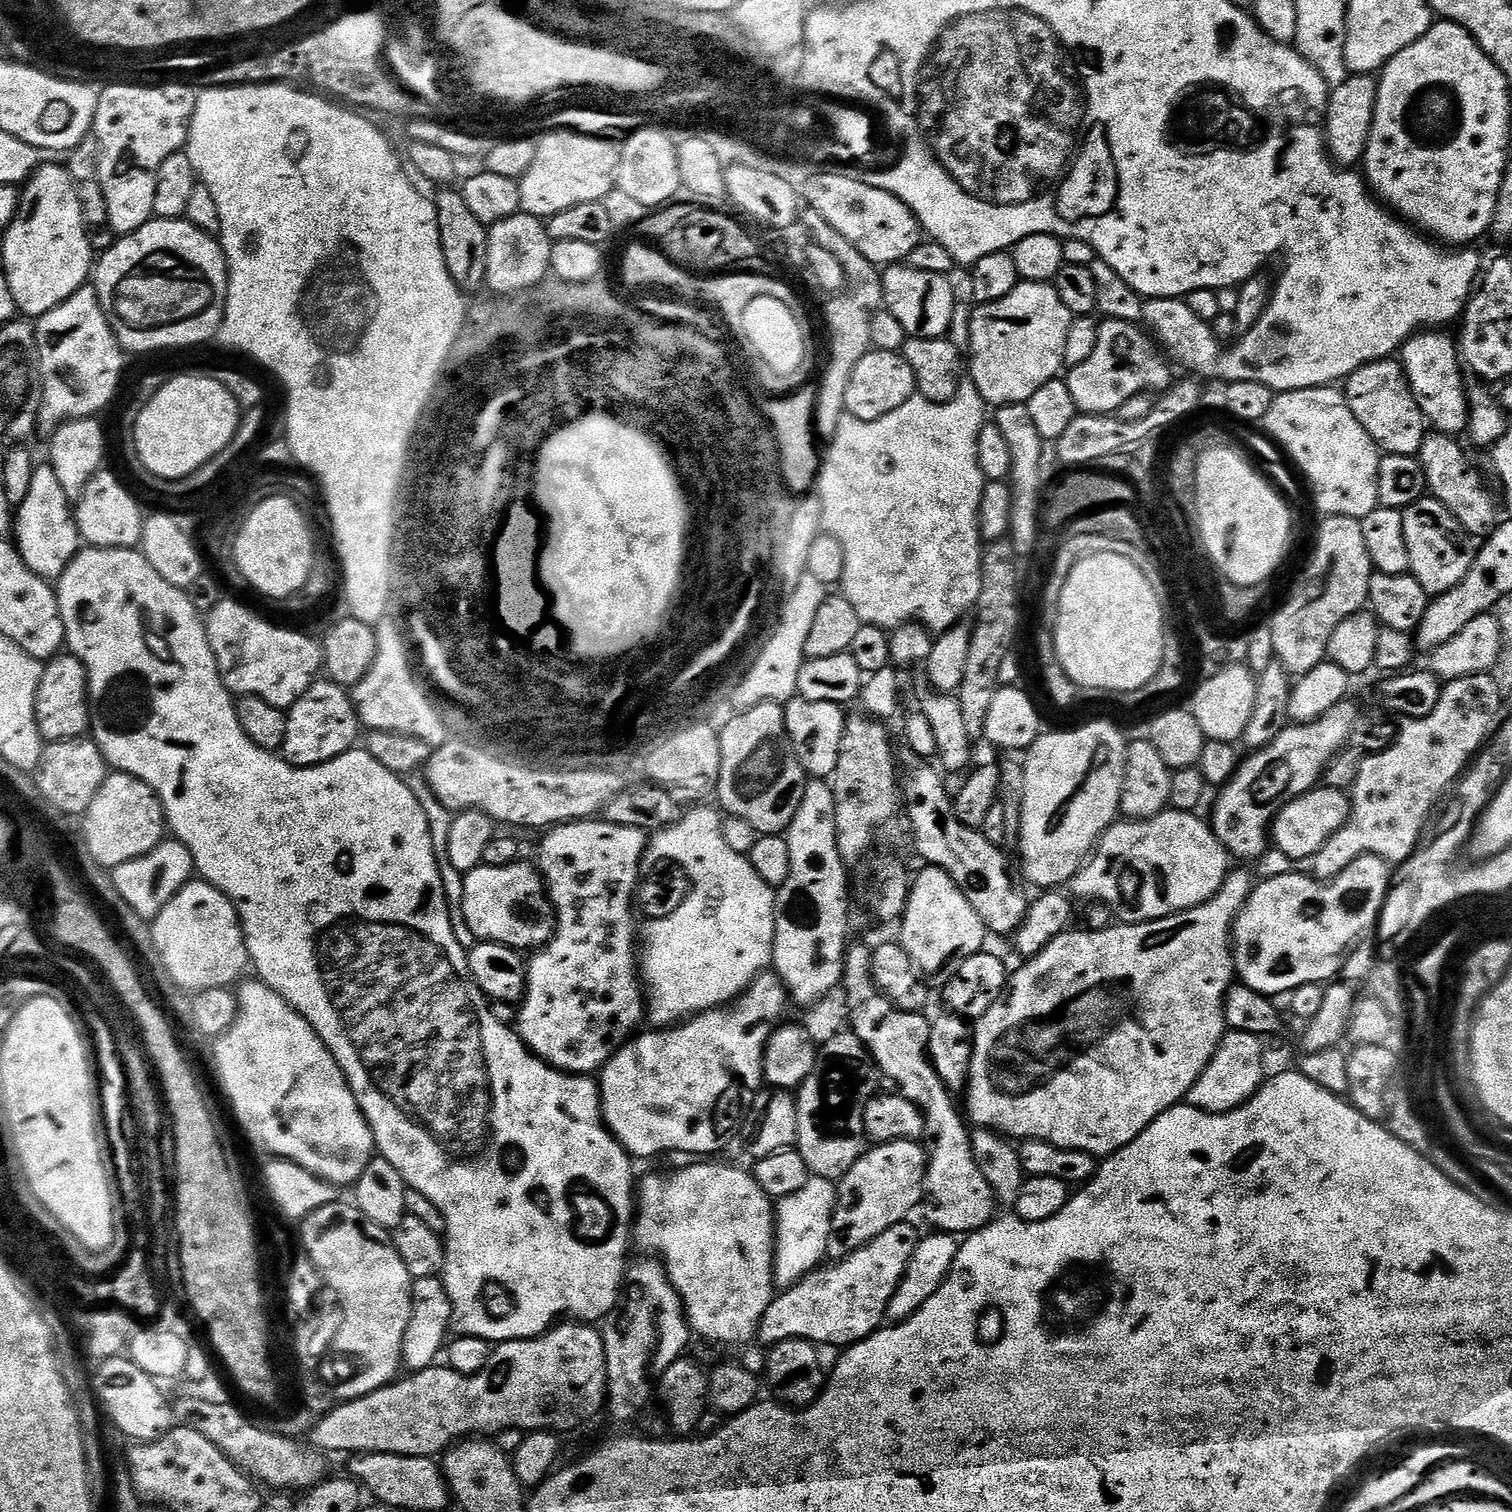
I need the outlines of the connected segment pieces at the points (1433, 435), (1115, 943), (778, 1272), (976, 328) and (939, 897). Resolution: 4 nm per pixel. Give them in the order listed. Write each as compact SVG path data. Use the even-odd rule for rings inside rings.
M1435 430L1425 435L1418 459L1424 471L1426 492L1431 499L1442 502L1442 506L1446 506L1446 510L1450 510L1454 518L1458 518L1469 536L1484 538L1498 523L1496 504L1492 501L1491 494L1480 485L1480 476L1472 469L1471 462L1464 457L1460 442L1459 439L1445 436L1443 432Z
M1229 871L1228 877L1224 879L1224 884L1218 890L1218 894L1214 898L1210 898L1202 906L1191 908L1185 912L1179 912L1173 916L1167 916L1161 920L1148 920L1144 924L1126 924L1117 923L1115 926L1109 926L1100 931L1083 930L1084 932L1072 932L1066 930L1060 936L1055 936L1053 940L1037 956L1029 956L1023 961L1024 965L1020 969L1013 971L1010 976L1010 983L998 1002L994 1002L994 1006L990 1006L990 1010L986 1010L986 1014L982 1014L974 1024L974 1054L970 1062L970 1074L968 1075L968 1087L966 1089L966 1097L968 1096L968 1112L966 1108L966 1116L976 1128L990 1128L993 1132L1005 1137L1013 1138L1017 1136L1017 1141L1027 1142L1029 1140L1041 1140L1047 1144L1053 1144L1059 1148L1069 1148L1070 1150L1078 1150L1079 1152L1089 1152L1091 1156L1097 1158L1107 1158L1115 1156L1118 1150L1122 1150L1130 1142L1134 1142L1134 1138L1138 1138L1138 1134L1142 1134L1142 1130L1146 1130L1146 1126L1150 1126L1161 1116L1166 1110L1176 1107L1187 1097L1189 1090L1194 1086L1194 1082L1198 1082L1198 1078L1202 1074L1202 1070L1206 1070L1206 1066L1210 1062L1210 1058L1214 1058L1214 1054L1218 1050L1220 1040L1224 1037L1226 1025L1224 1022L1224 995L1228 989L1232 987L1237 979L1236 964L1232 961L1232 922L1235 920L1240 909L1244 907L1248 896L1254 887L1254 876L1250 871L1236 872Z
M813 1176L797 1193L777 1201L774 1210L776 1250L773 1268L773 1279L777 1289L792 1288L825 1261L838 1192L839 1187L835 1181Z
M1021 282L1014 286L1014 290L1010 290L1010 294L1006 294L1006 298L973 307L970 318L970 346L966 350L966 372L985 405L1027 405L1028 399L1037 390L1042 390L1046 382L1057 379L1064 368L1066 338L1070 334L1073 319L1072 312L1066 310L1062 298L1058 298L1051 283Z
M924 866L917 876L915 873L898 927L899 944L910 954L910 962L914 962L917 972L925 978L938 975L947 964L955 966L985 947L986 929L982 918L978 918L966 894L958 890L954 878L941 868Z

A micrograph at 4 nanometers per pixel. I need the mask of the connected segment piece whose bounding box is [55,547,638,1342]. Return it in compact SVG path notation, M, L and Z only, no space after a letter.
M85 547L77 552L68 569L62 573L58 583L55 585L55 590L56 601L60 607L62 622L64 623L64 639L67 651L71 655L77 656L88 670L90 736L102 750L109 769L116 772L124 772L128 776L138 778L142 782L146 782L146 786L150 786L156 791L161 804L164 805L164 819L167 827L170 829L171 835L180 840L186 846L186 850L190 850L192 863L199 879L203 880L205 884L212 884L219 892L223 892L232 901L232 905L236 907L236 912L240 916L240 926L244 930L244 944L248 947L248 958L251 967L253 969L256 967L255 975L263 980L264 984L273 988L299 1016L306 1018L306 1022L310 1022L310 1026L316 1031L318 1038L322 1038L322 1042L328 1047L333 1058L336 1059L338 1066L344 1071L344 1077L348 1079L350 1090L370 1126L372 1137L376 1140L376 1152L386 1162L390 1162L390 1166L394 1166L394 1170L398 1170L398 1174L402 1174L402 1178L409 1188L418 1190L418 1194L430 1198L430 1202L434 1202L434 1206L438 1206L441 1214L444 1215L444 1231L442 1235L444 1237L444 1249L446 1250L446 1262L444 1263L442 1279L446 1286L446 1294L450 1294L450 1302L452 1303L451 1331L456 1336L480 1336L484 1340L493 1342L532 1340L536 1336L544 1335L561 1318L567 1317L564 1316L567 1312L572 1315L569 1317L576 1322L600 1322L607 1318L620 1302L622 1289L626 1284L626 1269L630 1264L630 1259L628 1260L628 1244L630 1248L634 1240L634 1217L638 1207L638 1175L636 1176L635 1170L632 1169L632 1164L634 1164L633 1157L615 1139L605 1124L604 1115L601 1112L601 1091L597 1081L588 1074L559 1072L557 1068L550 1067L545 1060L540 1060L530 1051L515 1027L509 1026L507 1028L492 1013L493 1005L488 997L480 991L480 987L474 982L472 972L468 969L468 952L460 945L452 929L448 899L444 893L442 874L438 870L438 862L432 845L432 831L426 822L426 814L422 810L420 800L414 798L414 794L408 789L407 783L401 777L396 776L390 770L386 770L386 766L381 766L375 758L370 758L370 754L363 747L352 748L344 755L313 768L295 768L293 764L289 764L284 759L283 755L267 752L262 750L262 746L250 742L246 730L242 730L242 722L238 722L234 697L224 685L224 680L221 678L220 671L216 665L214 650L208 641L205 617L195 608L185 589L170 586L170 582L166 582L166 578L162 578L162 574L158 574L158 570L154 570L154 566L150 566L150 562L144 556L143 551L136 548Z

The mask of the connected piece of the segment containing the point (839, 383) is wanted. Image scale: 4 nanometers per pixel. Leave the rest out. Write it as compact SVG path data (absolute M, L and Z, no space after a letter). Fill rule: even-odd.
M805 207L801 213L800 219L801 225L804 224L804 229L809 236L809 239L820 246L828 253L835 256L842 264L842 270L845 280L845 289L842 293L833 295L831 300L826 306L826 322L828 324L828 330L830 332L830 360L828 362L828 368L824 376L824 382L822 388L818 390L817 395L817 407L816 415L814 417L814 428L817 435L824 440L830 440L834 433L837 432L838 422L844 415L844 404L846 385L850 380L850 374L854 372L854 368L862 360L868 351L871 351L872 339L870 338L870 322L872 321L872 313L879 311L883 305L884 291L882 290L882 274L877 265L869 262L864 258L857 249L849 241L838 233L838 230L834 230L834 226L827 222L826 218L822 217L822 214L810 207Z

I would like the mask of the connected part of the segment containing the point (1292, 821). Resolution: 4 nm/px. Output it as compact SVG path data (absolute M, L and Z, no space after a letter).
M1327 786L1311 788L1306 794L1294 798L1280 809L1270 829L1271 843L1276 850L1290 858L1310 858L1314 853L1320 852L1322 846L1326 846L1334 833L1344 828L1351 812L1352 802L1345 789Z

